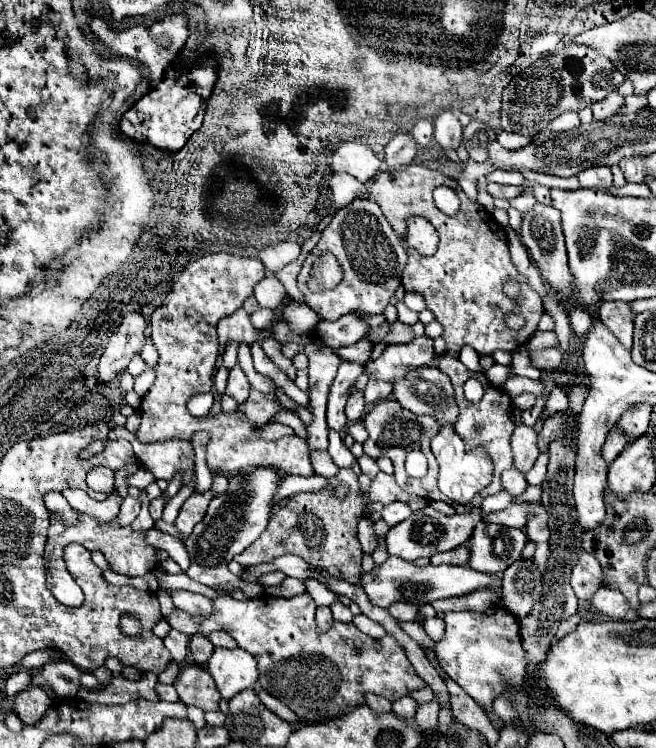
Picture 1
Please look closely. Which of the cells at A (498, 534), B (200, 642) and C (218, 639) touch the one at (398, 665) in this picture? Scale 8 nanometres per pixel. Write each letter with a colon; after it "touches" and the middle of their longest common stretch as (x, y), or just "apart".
A: apart
B: touches (197, 634)
C: touches (226, 632)

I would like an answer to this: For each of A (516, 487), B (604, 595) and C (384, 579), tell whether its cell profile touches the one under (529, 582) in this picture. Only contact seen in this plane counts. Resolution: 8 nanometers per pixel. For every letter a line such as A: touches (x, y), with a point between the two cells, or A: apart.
A: apart
B: apart
C: touches (501, 584)

